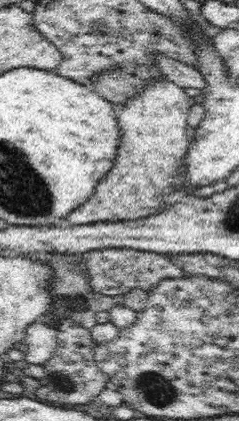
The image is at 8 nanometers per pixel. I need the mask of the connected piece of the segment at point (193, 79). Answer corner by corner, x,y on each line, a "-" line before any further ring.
155,54
155,66
161,69
161,73
165,75
166,80
174,82
181,88
207,88
207,81
201,75
199,70
190,64
183,64
177,59
173,60
164,54

